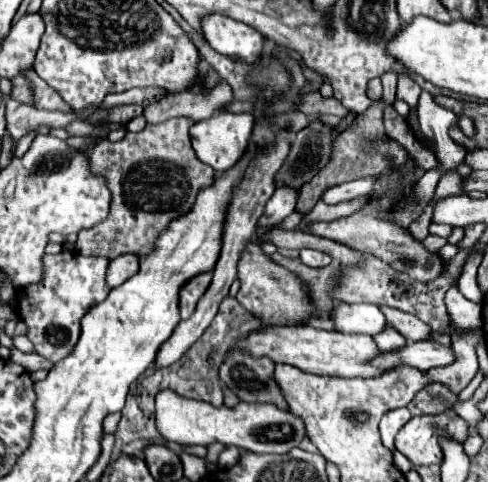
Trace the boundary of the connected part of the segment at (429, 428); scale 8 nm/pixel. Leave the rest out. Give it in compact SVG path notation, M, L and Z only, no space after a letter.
M446 410L436 416L416 416L398 432L396 450L416 466L441 464L443 452L438 446L438 434L452 436L463 443L468 428L454 410Z

